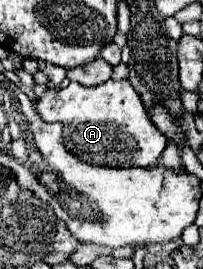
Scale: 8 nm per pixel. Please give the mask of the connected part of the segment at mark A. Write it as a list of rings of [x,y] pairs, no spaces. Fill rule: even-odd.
[[[107,80],[101,86],[81,86],[77,82],[71,82],[67,88],[61,90],[47,90],[37,100],[37,110],[45,122],[61,122],[63,124],[63,140],[65,146],[79,156],[81,160],[89,164],[99,166],[141,166],[151,168],[157,164],[161,152],[167,146],[167,138],[157,130],[157,126],[151,122],[141,96],[137,96],[135,88],[129,80]]]

